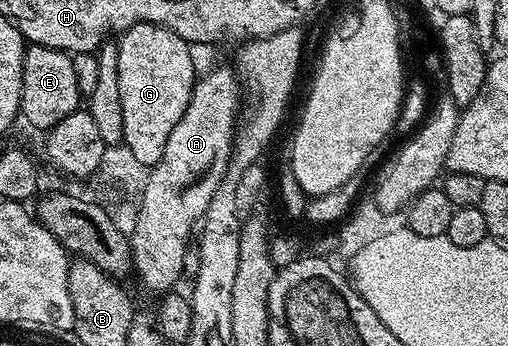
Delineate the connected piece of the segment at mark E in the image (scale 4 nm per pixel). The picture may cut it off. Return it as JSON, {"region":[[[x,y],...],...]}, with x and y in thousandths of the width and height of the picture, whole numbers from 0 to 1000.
{"region":[[[57,127],[45,168],[45,249],[41,251],[43,350],[51,347],[65,370],[94,376],[104,370],[132,329],[154,321],[163,280],[156,260],[156,237],[148,237],[148,191],[138,153],[118,150],[100,133]]]}

